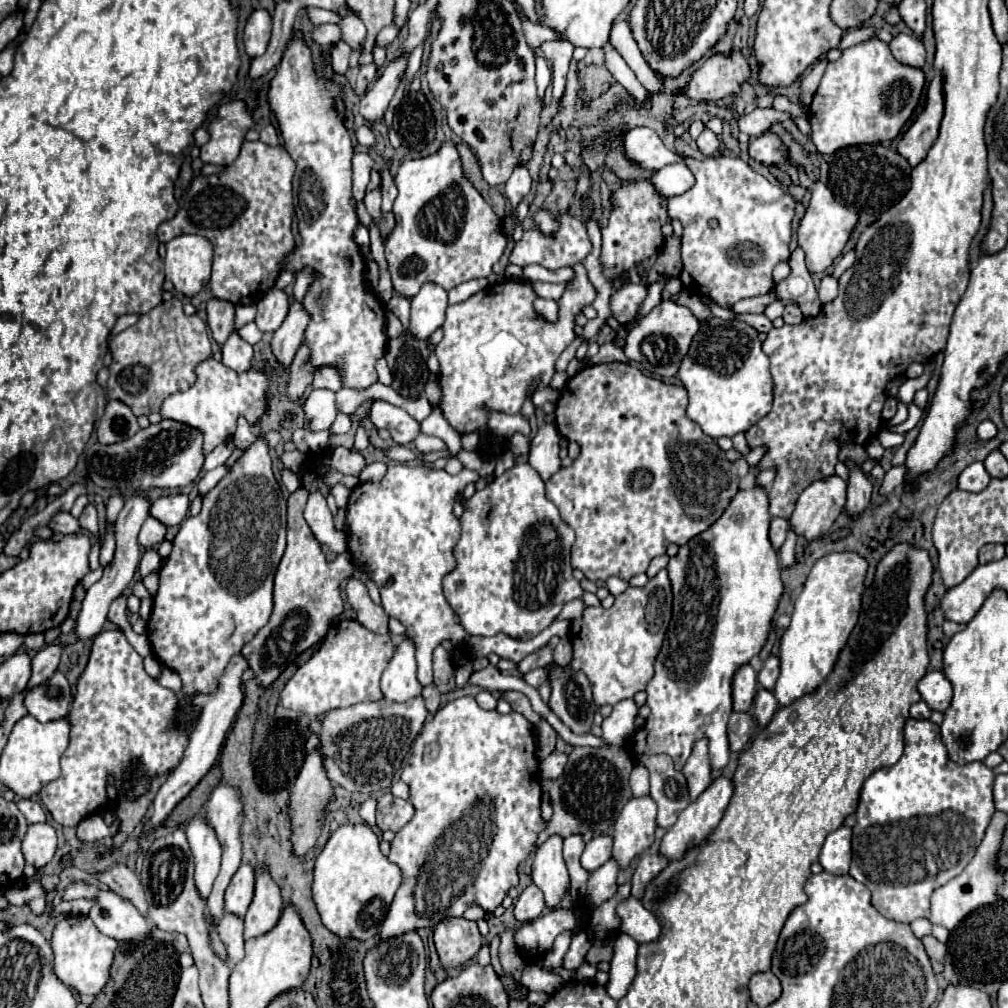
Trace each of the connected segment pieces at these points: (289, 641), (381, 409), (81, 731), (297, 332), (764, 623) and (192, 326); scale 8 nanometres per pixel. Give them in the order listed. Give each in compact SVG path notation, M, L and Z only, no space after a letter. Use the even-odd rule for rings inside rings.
M303 485L289 495L287 549L275 575L275 589L273 589L275 607L267 625L261 627L255 639L241 649L241 655L249 659L249 665L255 671L261 687L271 685L299 653L321 641L321 637L329 629L331 619L343 613L343 599L339 589L343 577L331 575L333 571L329 567L325 553L321 551L321 543L315 539L313 531L309 529L303 517L307 497L309 491Z
M373 399L369 407L369 419L375 427L385 427L391 433L391 439L399 445L411 443L419 433L421 425L401 407L395 407L383 399Z
M115 627L115 629L101 631L93 639L87 667L77 679L77 695L73 699L73 707L69 713L71 741L67 751L61 757L61 769L63 769L61 777L47 783L41 789L41 803L49 809L53 819L59 825L75 827L83 817L95 813L105 803L105 785L107 785L109 773L115 775L117 787L125 787L131 797L137 797L147 789L151 777L155 777L157 773L175 769L189 743L187 733L183 733L181 729L175 729L173 725L177 717L177 705L179 705L179 697L171 689L161 687L153 677L145 673L143 657L131 647L123 629ZM133 759L139 763L141 777L137 779L135 787L131 787L129 783L121 785L121 775L131 765Z
M293 301L289 315L285 317L283 325L273 333L273 341L271 341L273 353L281 363L289 365L293 361L295 351L299 349L299 345L303 341L309 321L311 321L311 315L307 315L307 311L303 311L303 303Z
M755 487L751 491L739 491L717 523L679 547L679 553L669 559L667 571L673 585L673 617L663 647L655 659L655 673L647 685L647 705L651 715L625 743L635 765L639 765L645 755L669 755L675 769L681 771L695 747L695 739L703 737L709 741L711 767L723 769L727 765L727 721L733 713L731 679L739 667L747 665L751 657L759 655L763 649L769 637L771 619L783 595L777 551L769 543L771 515L767 507L769 501L765 489Z
M173 297L171 301L159 303L155 309L149 313L141 315L141 319L121 331L115 337L109 337L109 347L113 355L113 365L109 367L109 385L107 385L107 395L109 399L119 399L131 407L131 411L139 415L149 415L153 411L159 411L161 403L165 397L177 391L187 391L195 383L195 365L203 359L209 359L212 356L212 343L206 322L198 315L187 317L183 313L183 303Z

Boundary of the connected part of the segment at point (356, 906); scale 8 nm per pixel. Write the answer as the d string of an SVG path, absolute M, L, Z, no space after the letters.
M369 825L339 827L315 861L313 871L313 901L323 925L343 937L371 939L389 911L393 895L401 885L401 869L379 851L379 839Z

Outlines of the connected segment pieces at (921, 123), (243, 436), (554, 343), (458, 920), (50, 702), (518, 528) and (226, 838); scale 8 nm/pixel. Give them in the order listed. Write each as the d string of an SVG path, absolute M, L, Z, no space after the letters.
M935 75L927 89L927 101L917 119L909 125L901 141L897 143L897 153L903 155L911 167L925 159L933 141L939 133L939 123L943 119L943 93L941 93L941 75Z
M239 417L237 421L237 429L233 435L233 442L237 449L244 450L244 446L249 446L255 442L257 436L252 433L251 427L244 417Z
M575 263L573 279L567 281L567 287L561 299L557 299L557 305L559 305L557 321L547 321L543 315L539 315L533 307L535 299L537 299L537 293L531 283L505 277L505 281L493 283L487 289L471 295L469 299L447 307L447 319L443 323L445 335L441 343L435 347L435 355L441 365L439 383L443 387L443 399L439 407L445 419L449 421L449 425L461 435L479 431L481 427L485 427L491 413L517 415L525 399L531 395L529 387L533 381L539 381L537 391L543 391L549 387L549 381L555 375L557 357L575 339L575 317L595 301L595 287L591 287L591 281L587 279L587 269L583 267L583 263Z
M451 917L437 923L433 939L443 969L463 967L477 955L483 945L477 923L465 917Z
M55 671L55 675L49 681L29 689L23 703L25 703L27 711L41 723L53 721L53 719L63 719L69 711L71 687L69 687L65 675L61 671Z
M515 463L483 491L475 491L473 497L467 499L459 521L461 539L453 551L457 565L443 577L443 595L467 635L493 637L505 633L521 641L531 639L557 619L565 603L583 595L571 567L571 543L575 541L575 533L563 523L557 507L545 497L545 483L529 463Z
M220 785L217 786L209 797L209 801L205 803L203 811L201 811L203 819L207 819L207 823L215 829L215 835L219 839L219 843L223 843L223 859L221 859L221 871L219 877L215 879L213 891L207 899L207 911L213 917L213 921L217 923L223 915L225 915L225 907L223 907L223 893L231 881L231 877L235 875L235 871L241 865L241 855L243 855L243 843L241 843L241 827L243 827L243 801L241 801L241 791L233 785Z

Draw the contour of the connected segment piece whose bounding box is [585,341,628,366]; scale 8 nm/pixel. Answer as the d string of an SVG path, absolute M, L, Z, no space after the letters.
M615 341L603 344L600 346L599 351L596 355L594 355L593 357L585 357L587 366L597 365L601 363L612 363L614 362L614 360L617 361L617 357L619 361L627 362L627 357L625 357L623 351L619 349L615 344Z

